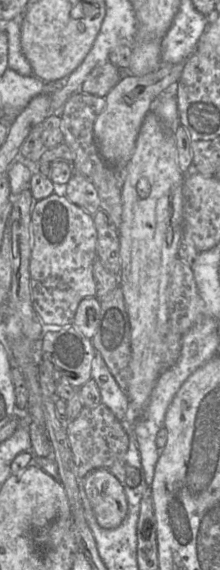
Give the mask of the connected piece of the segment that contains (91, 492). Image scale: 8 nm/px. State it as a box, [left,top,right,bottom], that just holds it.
[84,469,128,528]

